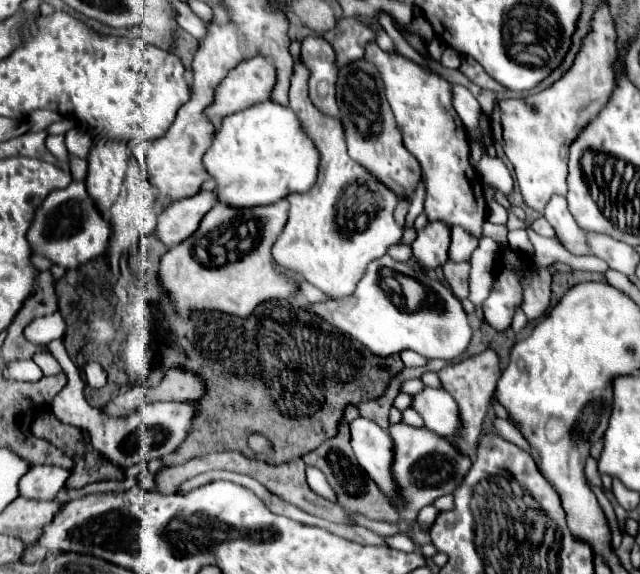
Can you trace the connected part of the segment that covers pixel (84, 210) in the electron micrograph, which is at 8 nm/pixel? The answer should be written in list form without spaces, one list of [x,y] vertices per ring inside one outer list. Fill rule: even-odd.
[[[72,182],[68,188],[54,190],[36,210],[34,222],[28,230],[28,242],[34,254],[42,254],[56,266],[72,270],[102,256],[110,242],[110,234],[112,226],[106,218],[102,218],[100,210],[96,210],[94,200],[86,194],[84,182]]]

